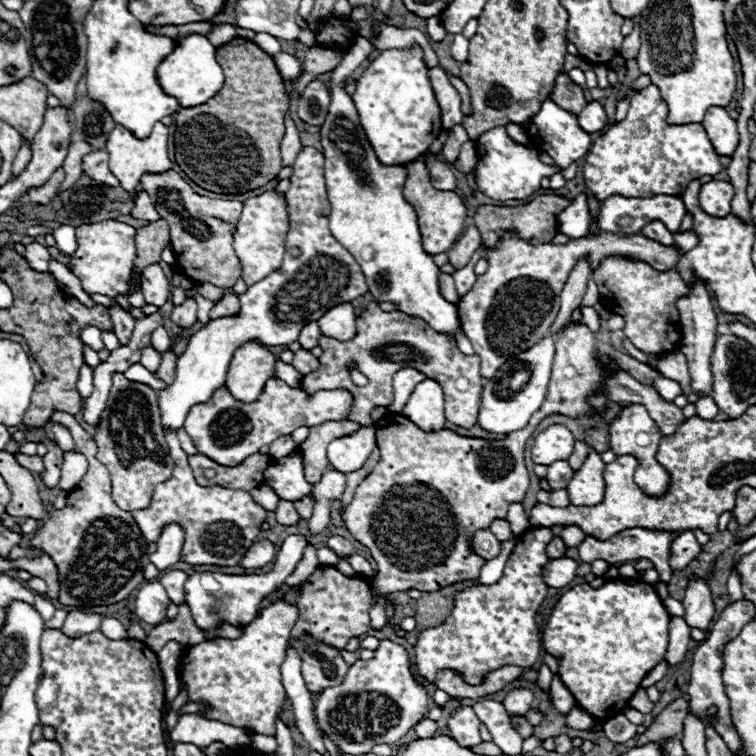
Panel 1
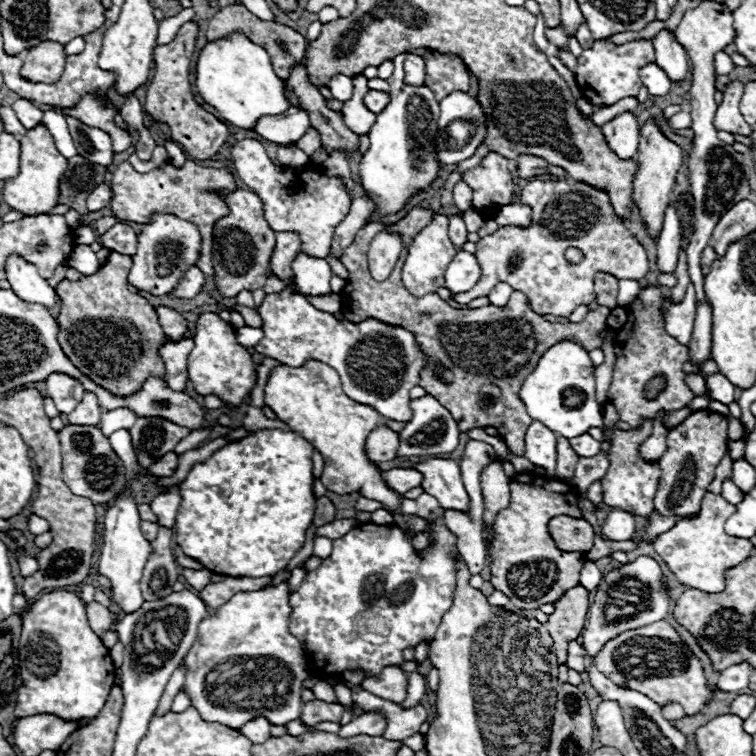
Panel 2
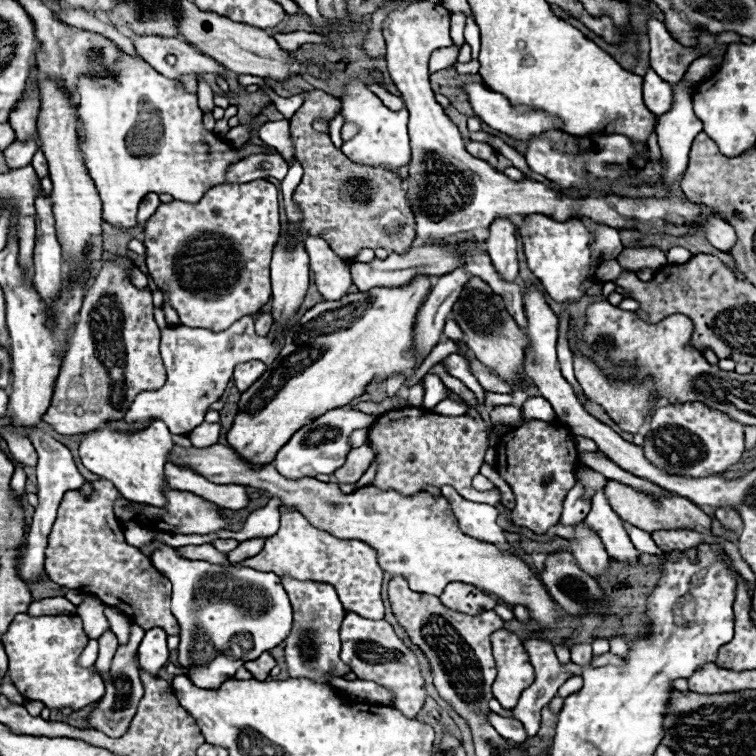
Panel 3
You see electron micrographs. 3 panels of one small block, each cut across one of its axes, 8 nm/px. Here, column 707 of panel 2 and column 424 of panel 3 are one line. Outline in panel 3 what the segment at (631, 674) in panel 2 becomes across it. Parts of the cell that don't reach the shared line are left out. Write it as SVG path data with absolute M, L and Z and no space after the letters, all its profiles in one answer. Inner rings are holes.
M348 612L340 628L340 638L342 662L348 664L360 680L374 680L376 684L390 688L390 692L394 692L394 708L406 718L416 718L426 700L424 678L414 652L396 636L394 628L386 620L368 620L356 612Z

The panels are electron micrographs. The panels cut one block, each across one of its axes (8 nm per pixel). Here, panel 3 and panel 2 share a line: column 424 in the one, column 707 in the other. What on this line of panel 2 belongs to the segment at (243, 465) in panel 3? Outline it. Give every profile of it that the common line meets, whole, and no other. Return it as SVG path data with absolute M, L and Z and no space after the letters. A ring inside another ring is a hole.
M708 492L702 498L702 508L698 518L680 520L674 528L660 534L654 542L656 554L666 562L670 572L680 584L702 590L702 592L722 592L726 588L724 570L738 566L752 552L750 540L738 540L724 532L724 522L736 512L734 504L728 504L720 494Z

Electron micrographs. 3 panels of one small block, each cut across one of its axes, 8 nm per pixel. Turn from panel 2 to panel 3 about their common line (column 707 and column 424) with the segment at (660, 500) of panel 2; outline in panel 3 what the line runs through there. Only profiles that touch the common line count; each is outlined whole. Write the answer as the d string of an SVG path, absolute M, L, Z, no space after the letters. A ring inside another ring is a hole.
M422 408L390 410L382 414L368 430L368 444L374 450L376 476L374 488L396 490L404 496L424 492L426 486L452 486L460 496L472 502L496 506L500 490L478 492L472 488L472 476L478 474L486 450L486 422L470 416L440 416Z

